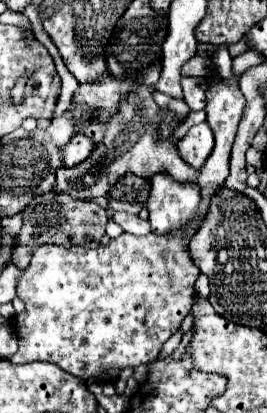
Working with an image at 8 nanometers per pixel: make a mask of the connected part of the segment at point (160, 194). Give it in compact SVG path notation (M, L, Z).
M160 173L152 177L152 195L146 203L152 233L166 235L188 229L198 221L200 187L178 185L172 177Z

